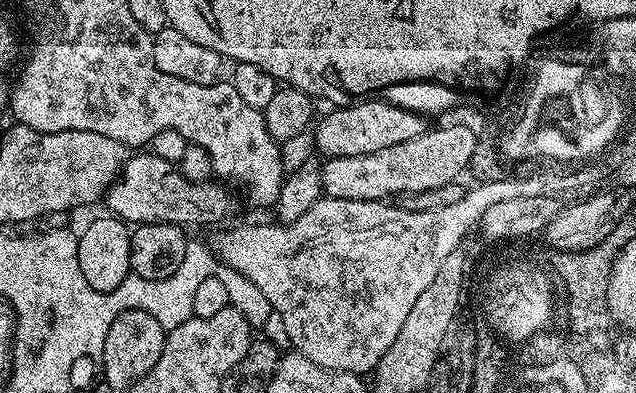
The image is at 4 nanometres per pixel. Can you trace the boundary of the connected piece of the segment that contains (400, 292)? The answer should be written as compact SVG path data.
M541 164L537 167L533 178L504 176L494 182L478 181L466 189L463 200L447 204L447 208L425 212L411 212L385 200L368 202L322 196L294 222L273 226L233 226L223 231L217 238L215 253L220 261L251 280L251 284L267 296L274 315L278 319L281 317L281 326L296 353L307 356L307 360L315 360L315 364L328 370L365 376L376 370L379 360L383 360L383 352L387 352L395 336L399 336L399 328L403 328L415 300L419 300L427 284L431 284L443 260L447 260L447 256L462 245L461 241L475 230L487 208L503 200L532 200L538 196L556 198L564 195L564 190L589 186L599 178L596 169L586 173L569 164Z

